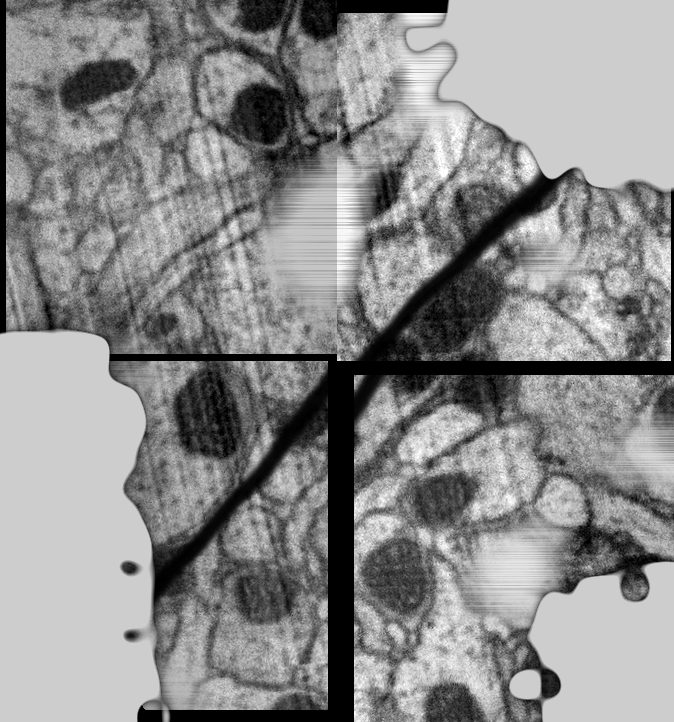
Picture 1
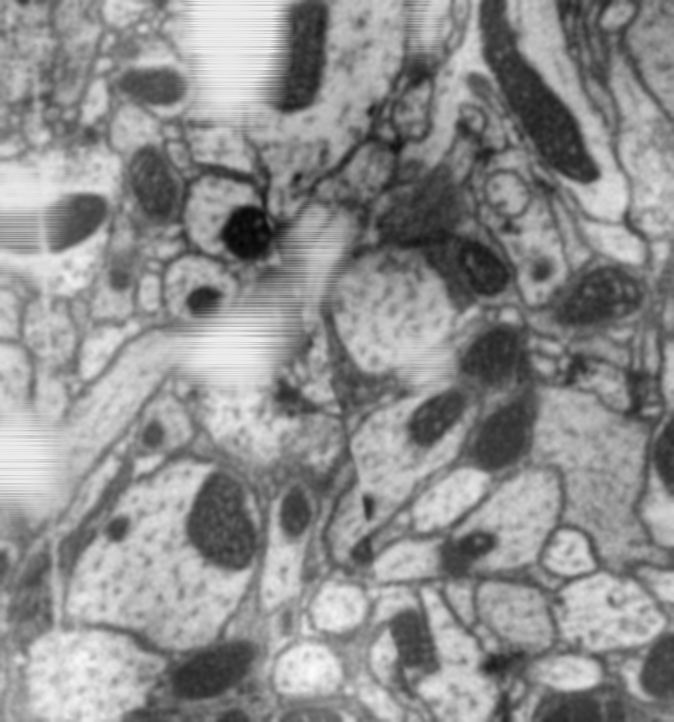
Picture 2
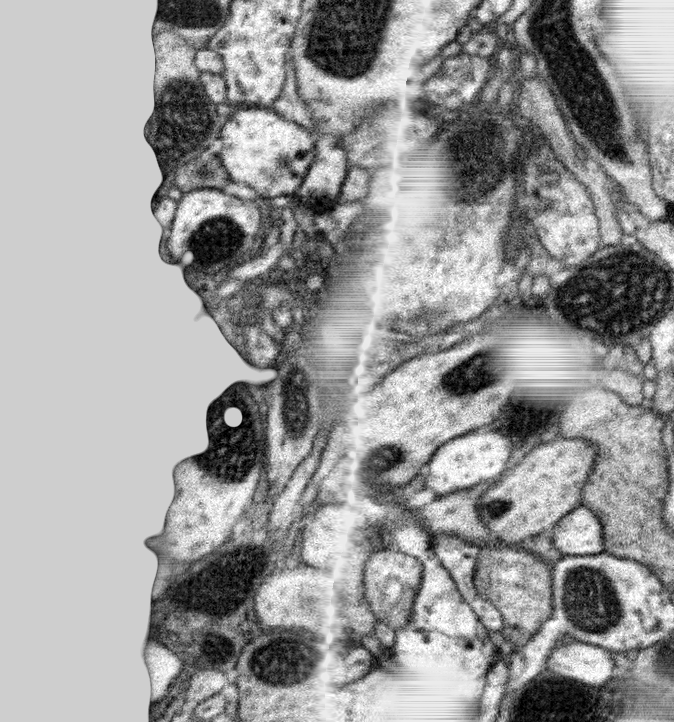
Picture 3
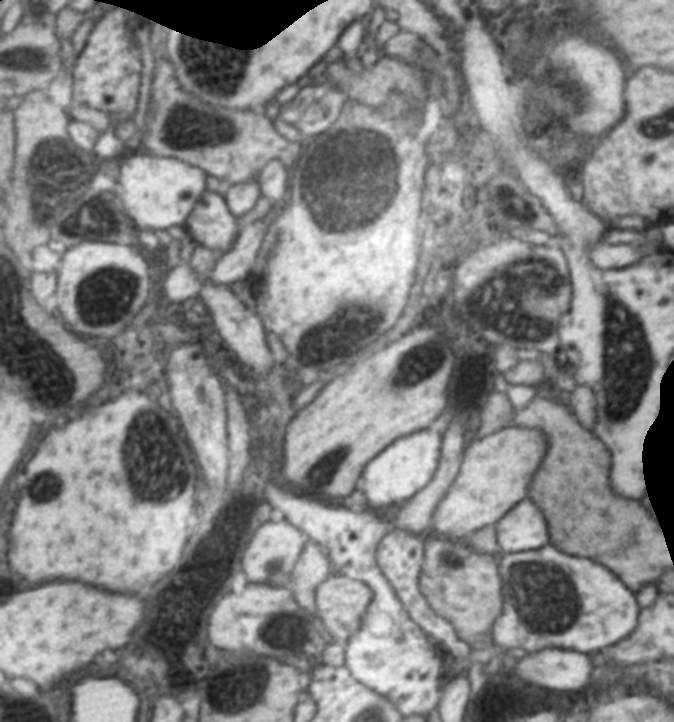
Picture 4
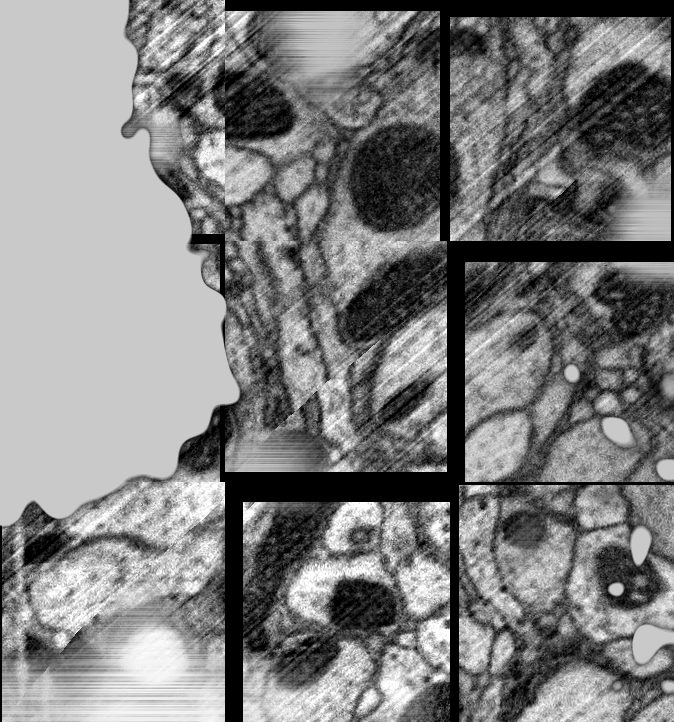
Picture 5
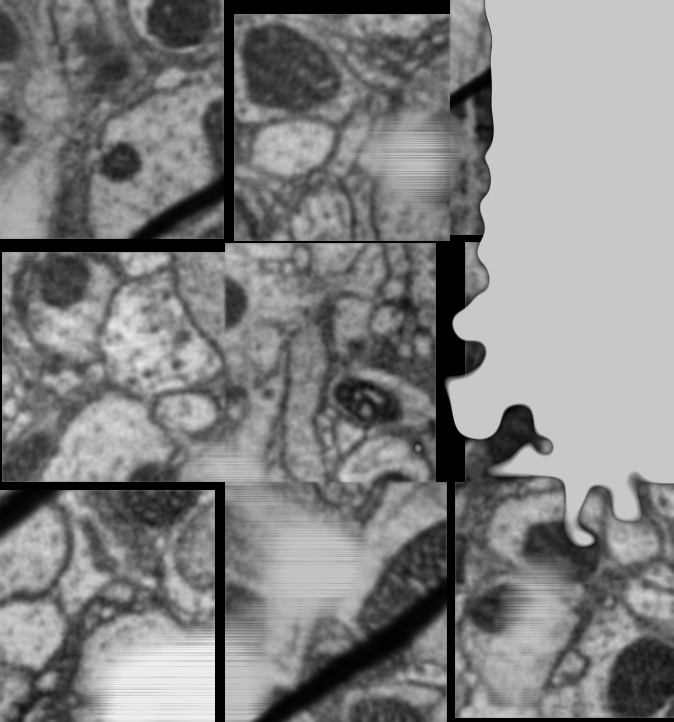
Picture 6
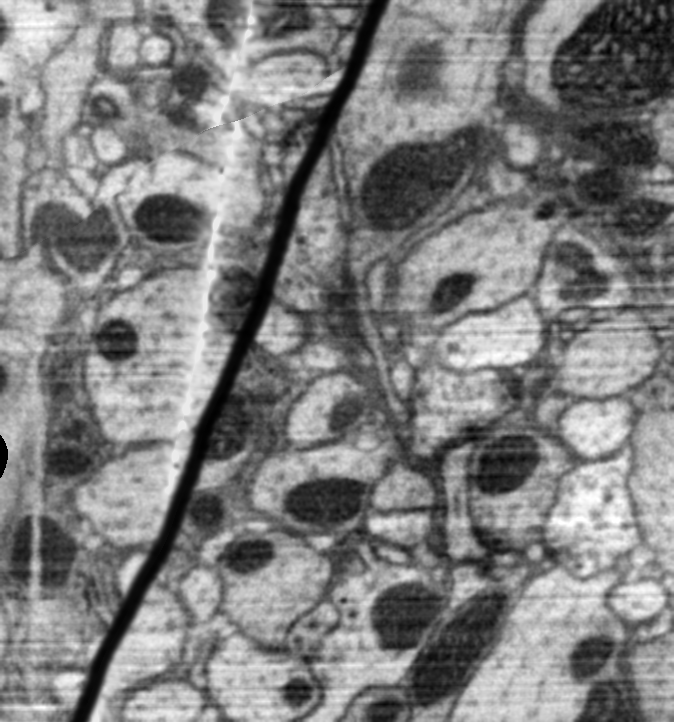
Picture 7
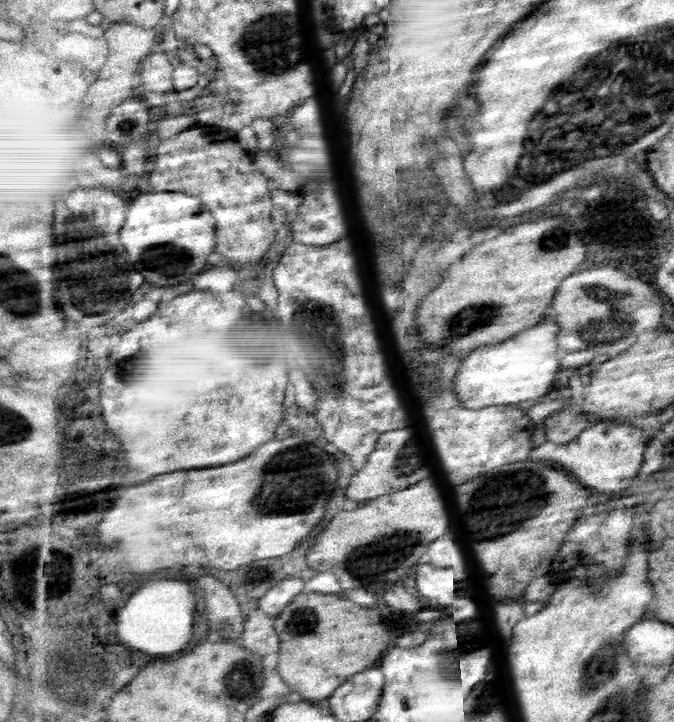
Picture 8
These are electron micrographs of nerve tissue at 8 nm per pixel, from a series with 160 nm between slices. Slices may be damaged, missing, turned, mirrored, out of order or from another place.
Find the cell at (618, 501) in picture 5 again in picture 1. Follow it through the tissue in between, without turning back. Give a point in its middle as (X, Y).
(565, 502)

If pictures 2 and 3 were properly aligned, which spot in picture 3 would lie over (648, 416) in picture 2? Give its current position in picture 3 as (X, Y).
(663, 412)

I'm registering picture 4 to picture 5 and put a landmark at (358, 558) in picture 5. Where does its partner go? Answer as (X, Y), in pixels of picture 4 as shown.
(282, 574)

